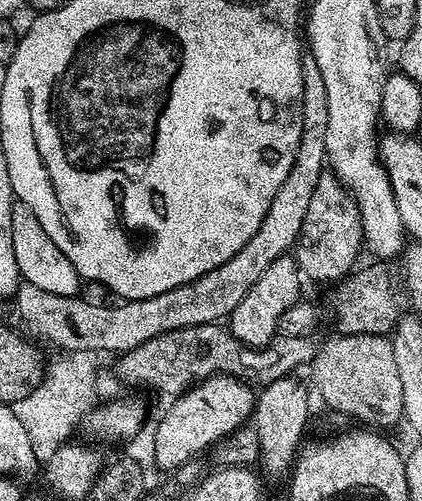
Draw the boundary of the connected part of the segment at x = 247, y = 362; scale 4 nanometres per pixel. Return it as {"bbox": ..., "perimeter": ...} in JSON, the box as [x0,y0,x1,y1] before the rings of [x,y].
{"bbox":[114,324,319,398],"perimeter":[[[221,324],[197,325],[184,327],[176,331],[168,331],[164,335],[156,335],[140,347],[132,347],[132,351],[121,354],[114,365],[114,373],[126,385],[147,385],[158,393],[167,393],[167,398],[179,397],[200,381],[207,381],[215,374],[223,377],[244,379],[251,387],[261,387],[268,383],[276,383],[276,379],[289,377],[301,365],[309,366],[318,354],[319,338],[293,337],[278,335],[269,345],[261,349],[252,349],[242,345],[240,339],[230,334],[229,328]]]}

